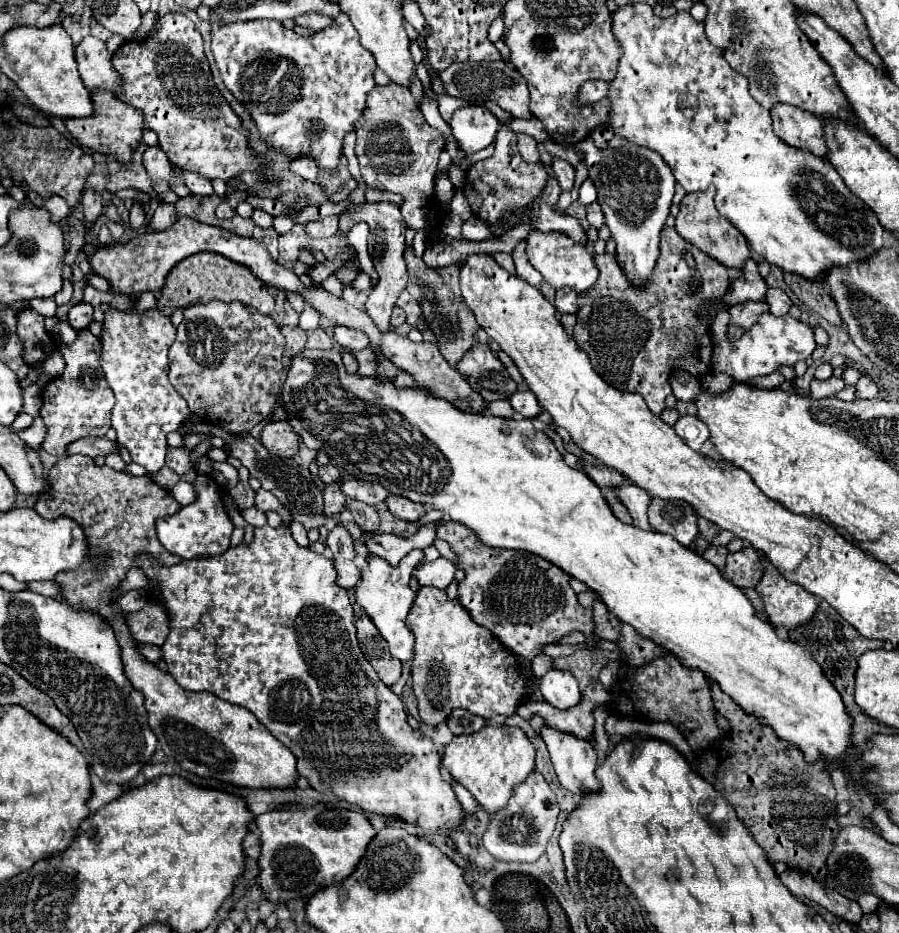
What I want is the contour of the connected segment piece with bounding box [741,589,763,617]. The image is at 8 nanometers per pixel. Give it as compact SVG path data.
M741 589L741 591L747 595L747 599L751 601L751 605L755 607L755 613L759 617L763 617L763 599L761 599L761 595L755 589Z

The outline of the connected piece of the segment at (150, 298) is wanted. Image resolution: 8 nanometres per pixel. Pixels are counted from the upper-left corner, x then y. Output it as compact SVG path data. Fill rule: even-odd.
M141 293L137 297L137 315L145 315L149 309L155 309L157 299L153 293Z

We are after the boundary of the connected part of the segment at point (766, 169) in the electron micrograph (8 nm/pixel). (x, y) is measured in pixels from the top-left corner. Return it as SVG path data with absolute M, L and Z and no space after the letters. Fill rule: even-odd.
M631 3L631 5L621 5L615 13L613 13L613 35L617 37L619 45L621 45L621 67L617 69L617 75L611 83L605 83L602 80L591 80L579 88L578 101L599 101L603 97L607 97L611 101L611 109L609 109L609 127L613 129L613 133L629 143L635 145L643 145L649 147L653 151L657 151L665 163L671 167L677 183L687 191L687 193L695 193L695 191L705 191L707 185L715 185L717 195L715 195L715 205L717 211L721 213L721 217L729 219L749 241L749 245L761 255L765 257L771 265L781 267L783 271L791 271L797 275L803 275L807 279L815 279L819 275L825 273L825 269L829 265L847 265L851 261L863 261L867 257L871 257L877 249L883 247L883 227L877 221L877 217L873 217L873 211L857 197L853 197L853 193L849 193L847 185L841 181L841 175L833 169L833 165L825 159L825 157L813 157L813 153L809 153L807 149L793 149L791 145L785 145L785 141L781 141L781 137L777 137L773 133L771 127L771 117L769 111L765 107L761 107L751 95L749 95L749 83L745 81L745 77L741 73L737 73L735 69L731 69L731 65L725 61L723 53L719 47L711 45L705 37L705 25L701 21L695 21L691 17L689 11L679 11L675 15L671 15L669 19L661 19L653 13L651 5L647 3ZM799 173L819 173L823 177L823 183L827 187L827 193L819 193L813 191L809 187L809 183L799 183Z

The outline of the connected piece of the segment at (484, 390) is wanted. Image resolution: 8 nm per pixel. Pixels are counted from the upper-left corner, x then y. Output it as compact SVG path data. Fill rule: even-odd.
M475 343L457 363L457 371L485 401L509 399L517 391L517 383L487 343Z

